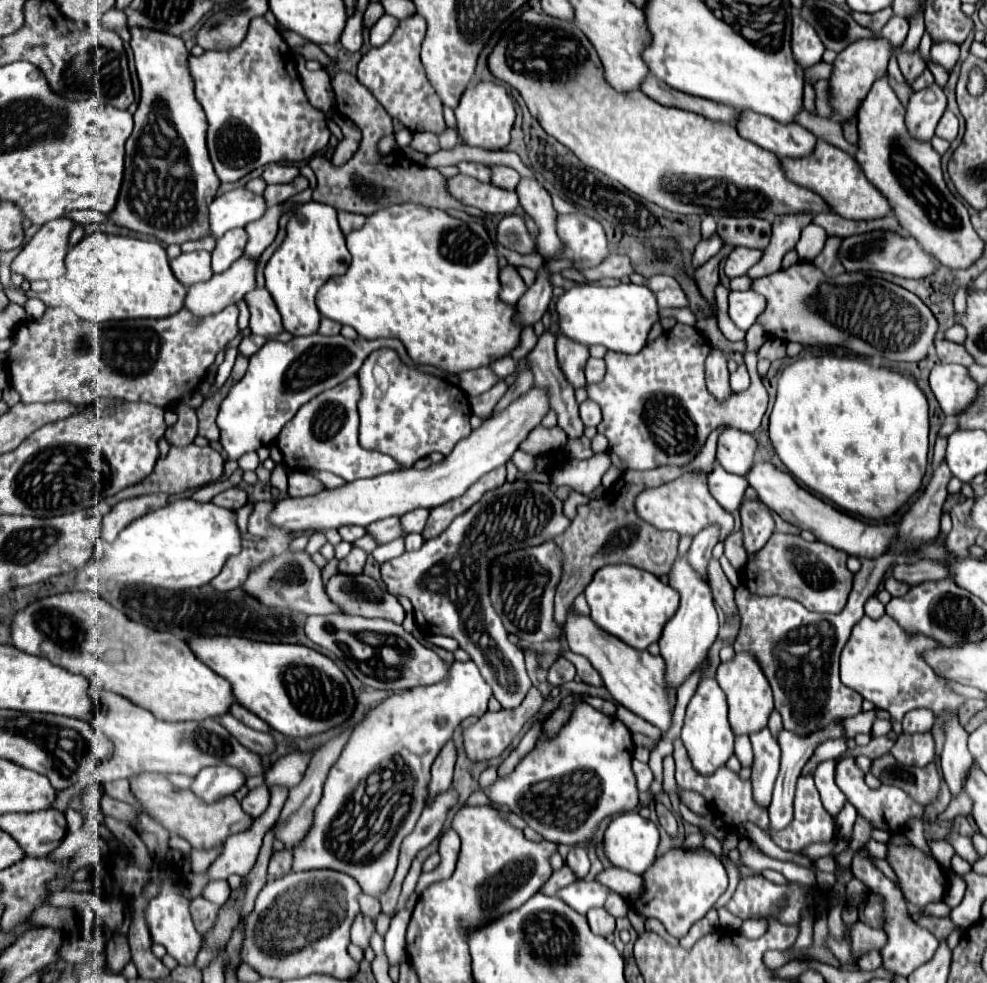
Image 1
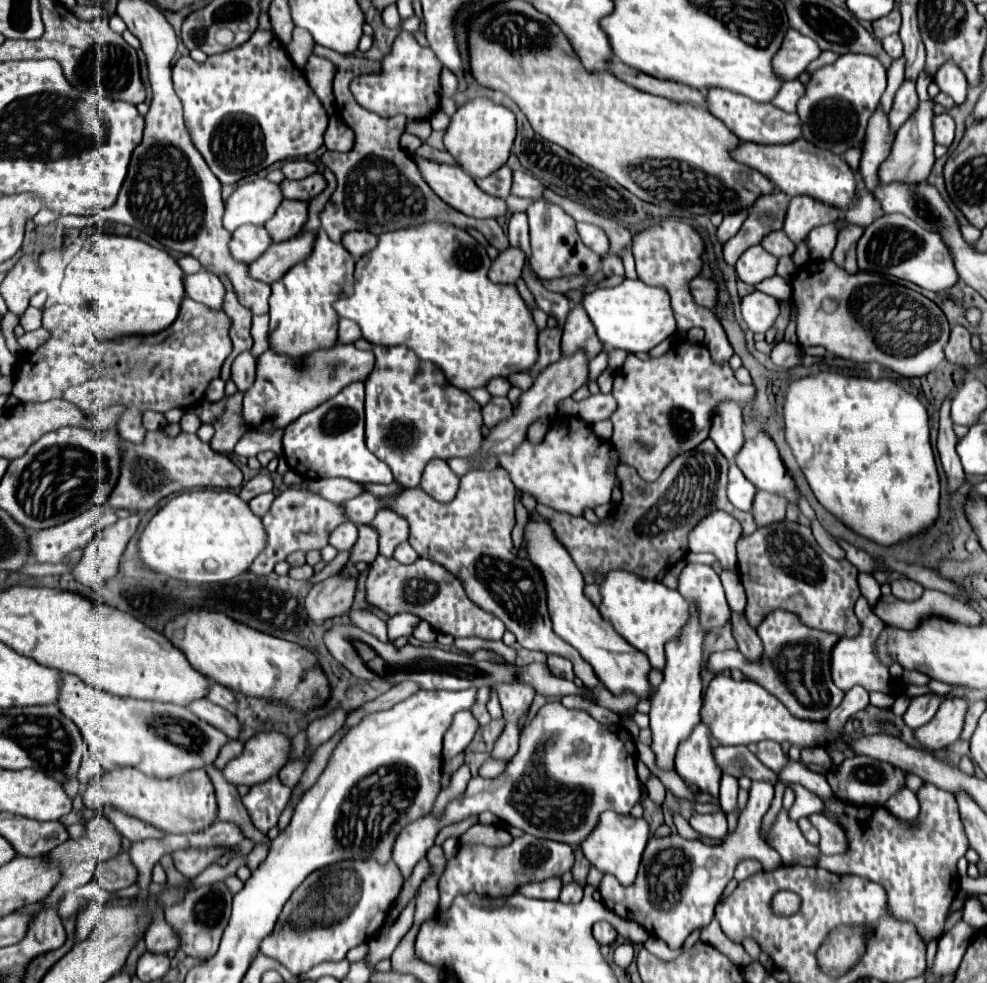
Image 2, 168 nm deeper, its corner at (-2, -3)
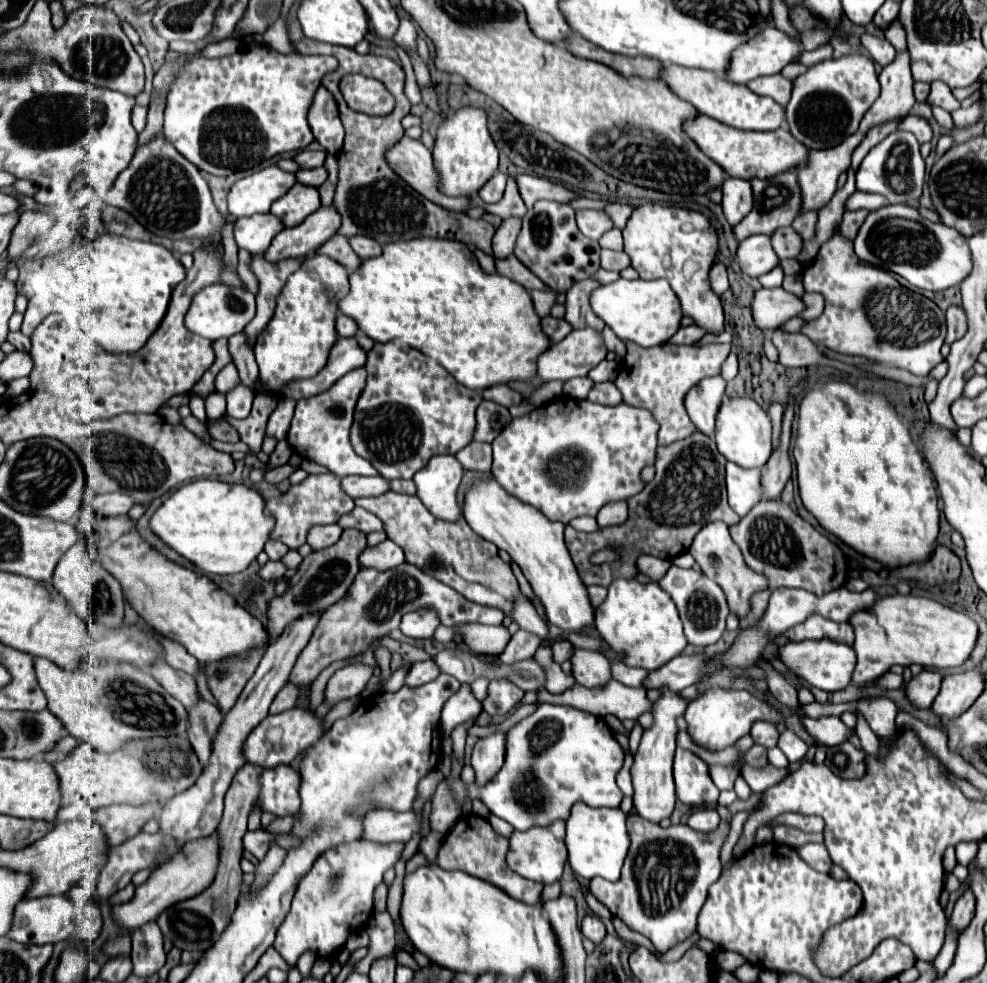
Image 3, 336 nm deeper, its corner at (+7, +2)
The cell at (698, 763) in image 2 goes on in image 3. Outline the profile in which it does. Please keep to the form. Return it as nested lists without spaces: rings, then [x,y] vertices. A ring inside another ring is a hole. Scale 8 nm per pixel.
[[[689,750],[675,752],[675,786],[677,798],[689,806],[715,806],[719,798],[719,788],[709,776],[707,764]]]

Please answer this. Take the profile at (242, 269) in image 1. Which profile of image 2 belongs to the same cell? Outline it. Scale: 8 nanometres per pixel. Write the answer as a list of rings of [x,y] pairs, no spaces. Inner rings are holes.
[[[302,233],[284,243],[270,245],[256,261],[248,265],[248,275],[262,283],[278,281],[294,265],[294,261],[308,257],[312,251],[312,237],[314,233]]]

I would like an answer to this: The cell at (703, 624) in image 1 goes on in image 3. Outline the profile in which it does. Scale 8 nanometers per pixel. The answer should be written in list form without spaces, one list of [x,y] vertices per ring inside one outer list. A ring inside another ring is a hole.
[[[661,690],[663,698],[659,698],[653,706],[655,724],[643,732],[639,752],[635,754],[635,762],[631,768],[633,776],[633,806],[637,814],[643,820],[649,820],[651,824],[659,824],[663,818],[669,818],[675,808],[675,784],[673,784],[673,754],[675,754],[675,734],[677,724],[675,718],[685,712],[687,704],[681,700],[679,694]]]

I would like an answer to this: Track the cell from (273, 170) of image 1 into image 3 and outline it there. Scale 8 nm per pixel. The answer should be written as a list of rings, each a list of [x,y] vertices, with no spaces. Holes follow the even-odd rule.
[[[301,150],[295,156],[295,162],[299,162],[301,168],[317,168],[325,164],[325,156],[327,156],[325,150]]]

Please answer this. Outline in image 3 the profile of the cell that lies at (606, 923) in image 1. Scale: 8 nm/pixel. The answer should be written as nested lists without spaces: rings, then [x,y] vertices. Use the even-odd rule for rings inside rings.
[[[595,914],[583,918],[583,922],[581,922],[581,932],[583,932],[583,936],[587,936],[589,940],[593,940],[595,944],[599,944],[599,942],[605,938],[605,926],[603,926],[603,922],[599,920],[599,916],[595,916]]]

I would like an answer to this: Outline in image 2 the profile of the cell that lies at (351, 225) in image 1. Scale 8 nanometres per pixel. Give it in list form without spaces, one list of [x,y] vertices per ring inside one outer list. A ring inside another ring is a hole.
[[[348,231],[342,235],[342,245],[358,259],[362,253],[366,253],[368,249],[376,247],[376,235],[368,233],[368,231]]]

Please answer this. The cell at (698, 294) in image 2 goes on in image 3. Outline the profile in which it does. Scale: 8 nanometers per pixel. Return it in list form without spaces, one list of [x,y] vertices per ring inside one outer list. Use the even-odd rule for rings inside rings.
[[[717,262],[717,264],[711,268],[709,278],[711,278],[711,286],[713,286],[713,290],[715,290],[719,296],[729,288],[729,280],[727,280],[727,266],[725,266],[725,264]]]

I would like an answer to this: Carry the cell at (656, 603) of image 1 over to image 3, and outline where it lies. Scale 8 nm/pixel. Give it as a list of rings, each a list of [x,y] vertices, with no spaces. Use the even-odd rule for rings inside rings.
[[[615,580],[609,586],[607,600],[595,610],[595,628],[599,636],[621,654],[623,664],[649,672],[667,664],[687,646],[675,602],[657,582],[641,584],[637,580]]]

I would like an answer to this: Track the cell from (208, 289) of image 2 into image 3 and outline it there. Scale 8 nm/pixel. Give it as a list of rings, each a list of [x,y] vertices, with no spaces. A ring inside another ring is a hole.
[[[213,284],[195,294],[193,304],[185,316],[185,326],[193,334],[199,334],[207,340],[231,338],[253,320],[255,316],[255,296],[245,288],[229,288],[227,284]]]

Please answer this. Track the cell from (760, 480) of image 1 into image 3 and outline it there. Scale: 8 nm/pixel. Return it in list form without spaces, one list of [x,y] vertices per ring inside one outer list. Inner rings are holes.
[[[723,398],[717,412],[715,442],[727,460],[743,468],[761,468],[771,454],[771,418],[753,398]]]

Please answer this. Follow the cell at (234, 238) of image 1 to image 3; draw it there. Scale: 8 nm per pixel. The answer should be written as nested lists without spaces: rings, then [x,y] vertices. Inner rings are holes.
[[[253,214],[237,220],[235,240],[237,246],[245,248],[249,254],[263,254],[283,228],[283,222],[273,214]]]

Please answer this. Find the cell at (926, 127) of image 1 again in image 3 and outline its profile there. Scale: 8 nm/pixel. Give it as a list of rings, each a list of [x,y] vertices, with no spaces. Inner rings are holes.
[[[891,132],[879,142],[861,162],[857,170],[857,190],[881,194],[889,204],[915,204],[923,194],[925,184],[925,162],[919,154],[919,142],[911,132]]]

